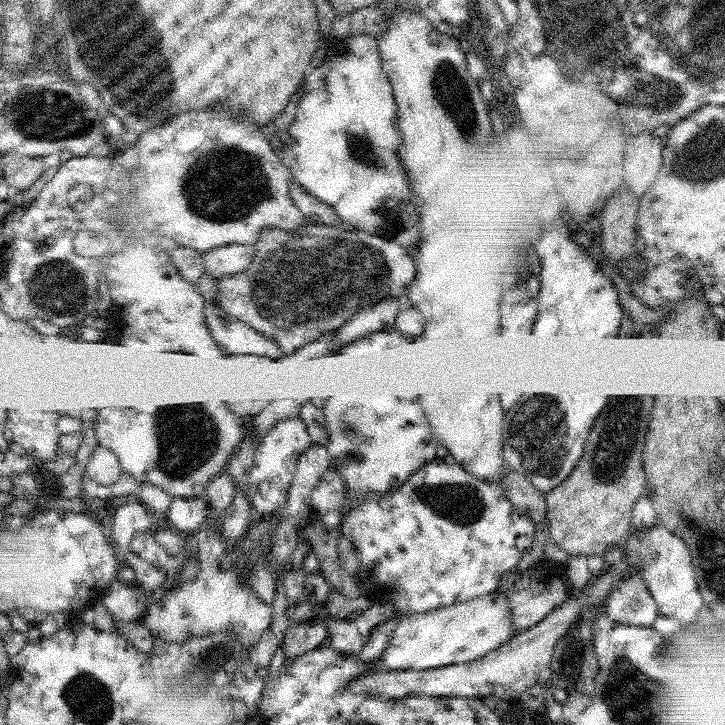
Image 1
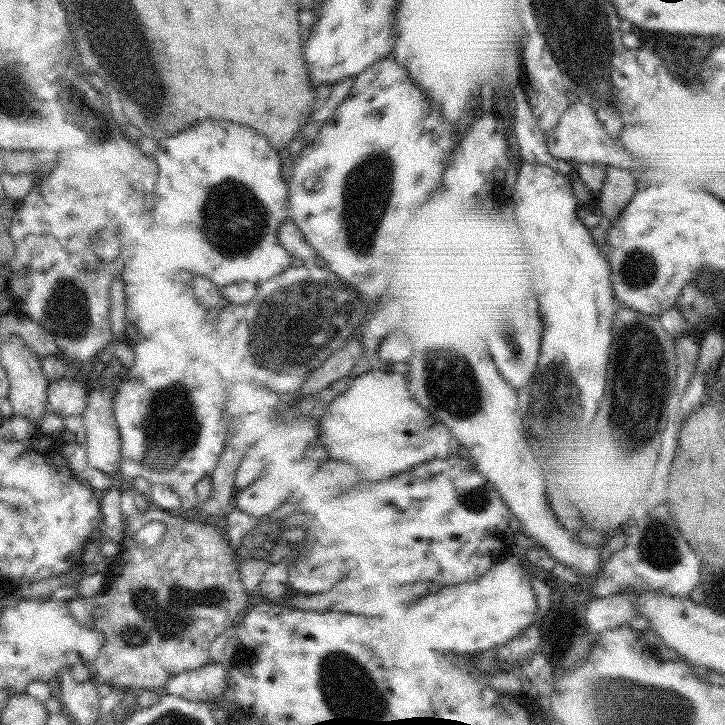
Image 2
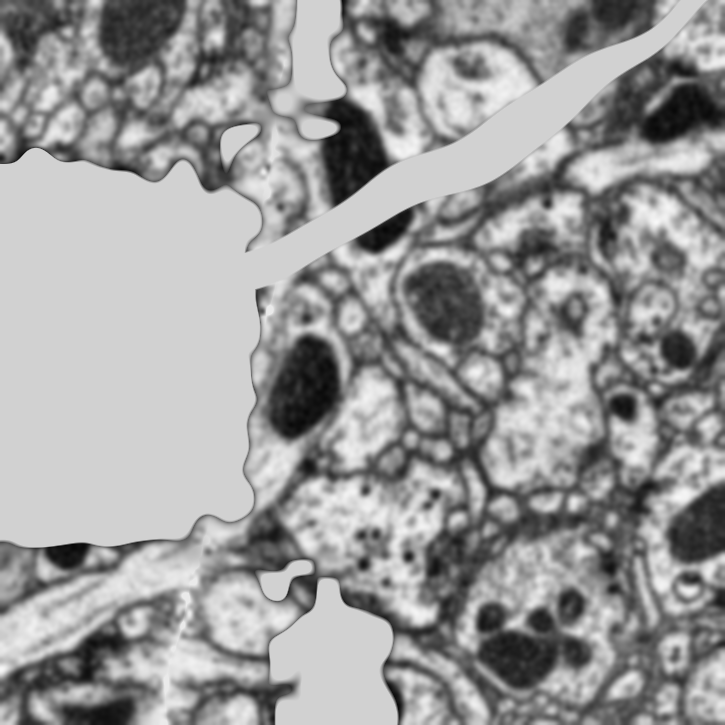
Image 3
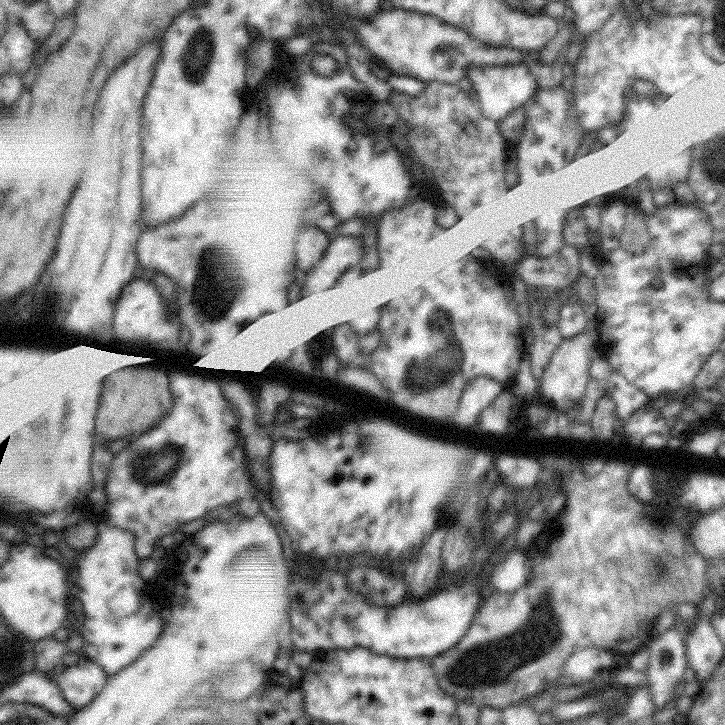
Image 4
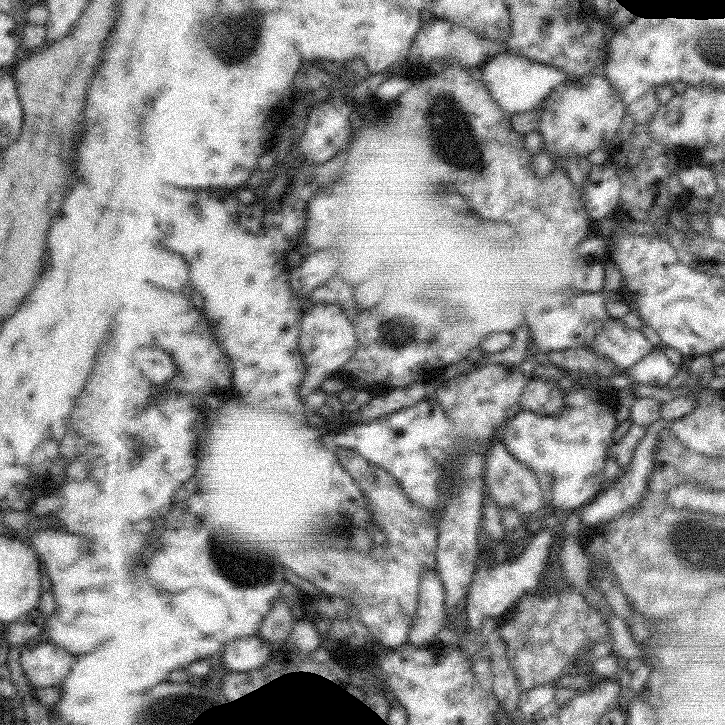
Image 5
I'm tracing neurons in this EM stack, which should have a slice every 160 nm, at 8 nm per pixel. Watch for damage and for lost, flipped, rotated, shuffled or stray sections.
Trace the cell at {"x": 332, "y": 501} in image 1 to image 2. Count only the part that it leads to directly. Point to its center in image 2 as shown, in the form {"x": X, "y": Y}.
{"x": 335, "y": 479}

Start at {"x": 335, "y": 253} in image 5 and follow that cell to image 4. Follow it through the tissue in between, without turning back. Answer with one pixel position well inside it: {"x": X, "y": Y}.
{"x": 344, "y": 252}

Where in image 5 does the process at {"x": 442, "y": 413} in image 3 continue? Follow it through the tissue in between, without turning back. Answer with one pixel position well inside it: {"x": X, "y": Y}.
{"x": 327, "y": 337}

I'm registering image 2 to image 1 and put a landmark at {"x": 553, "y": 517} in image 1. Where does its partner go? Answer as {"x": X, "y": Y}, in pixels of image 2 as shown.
{"x": 565, "y": 516}

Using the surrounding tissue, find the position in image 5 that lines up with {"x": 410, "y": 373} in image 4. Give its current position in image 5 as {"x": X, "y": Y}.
{"x": 401, "y": 332}

